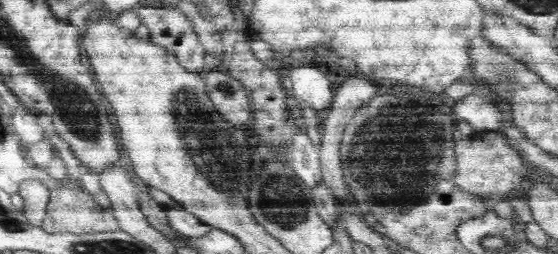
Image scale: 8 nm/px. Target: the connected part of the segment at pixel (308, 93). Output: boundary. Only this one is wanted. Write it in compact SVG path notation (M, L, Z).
M293 64L284 83L296 100L308 102L313 110L326 110L332 104L334 92L324 66Z

